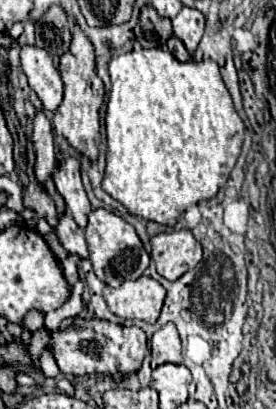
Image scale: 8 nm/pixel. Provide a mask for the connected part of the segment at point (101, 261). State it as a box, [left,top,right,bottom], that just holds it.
[84,208,150,288]

